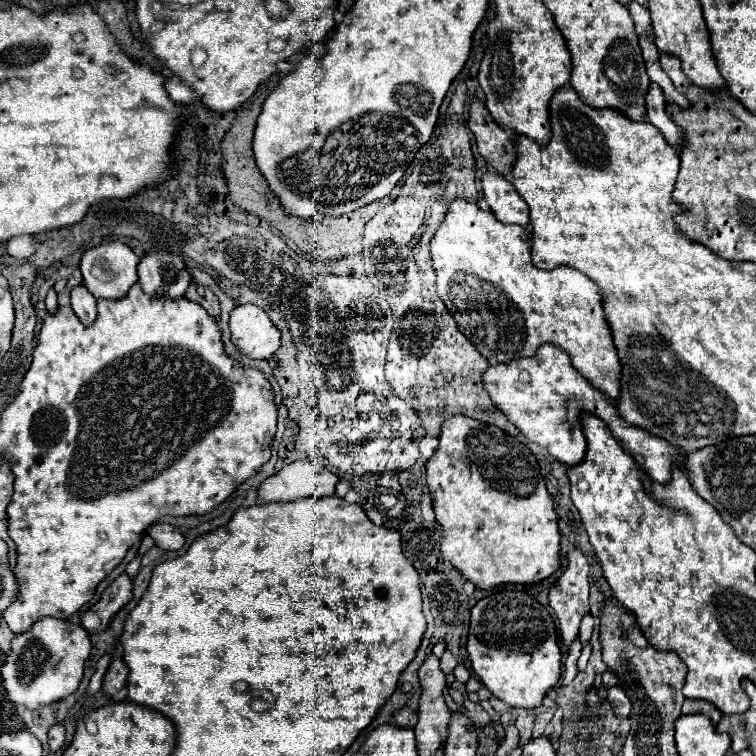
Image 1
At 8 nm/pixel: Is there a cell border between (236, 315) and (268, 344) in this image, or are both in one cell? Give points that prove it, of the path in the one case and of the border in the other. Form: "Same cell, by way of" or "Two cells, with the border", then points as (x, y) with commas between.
Same cell, by way of (254, 327)

